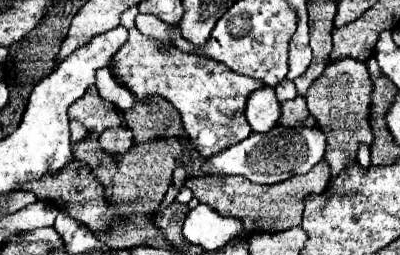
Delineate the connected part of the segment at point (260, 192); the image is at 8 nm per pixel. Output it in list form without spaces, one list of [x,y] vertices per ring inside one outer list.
[[[320,160],[320,164],[316,164],[316,168],[312,168],[308,174],[292,176],[286,182],[272,184],[272,186],[252,184],[242,176],[230,176],[224,180],[200,176],[200,178],[188,178],[184,184],[194,192],[194,196],[200,202],[210,204],[216,212],[240,218],[248,232],[282,232],[300,224],[306,194],[324,192],[328,184],[328,164]]]

